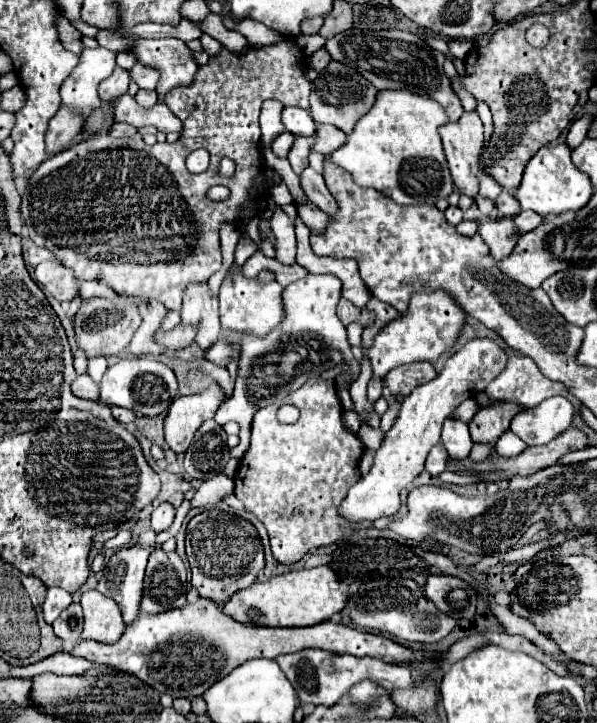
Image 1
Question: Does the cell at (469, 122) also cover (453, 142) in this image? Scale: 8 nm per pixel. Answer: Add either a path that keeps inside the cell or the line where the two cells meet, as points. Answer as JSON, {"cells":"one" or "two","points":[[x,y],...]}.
{"cells":"one","points":[[463,133]]}

